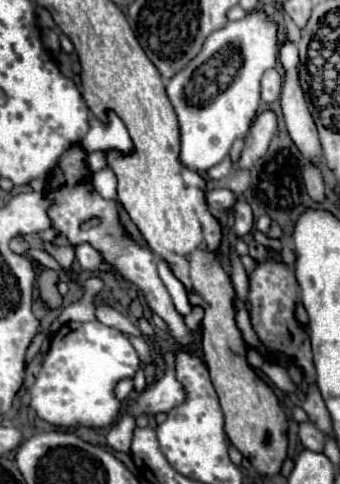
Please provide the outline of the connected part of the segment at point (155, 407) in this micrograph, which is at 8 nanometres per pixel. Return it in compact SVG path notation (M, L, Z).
M167 353L164 359L166 365L165 374L153 386L145 388L139 394L139 398L133 398L133 400L127 402L125 412L131 414L133 418L137 418L141 414L153 416L153 414L159 414L159 412L167 412L167 410L171 410L171 408L175 408L175 406L179 406L183 402L185 390L175 380L174 356Z

